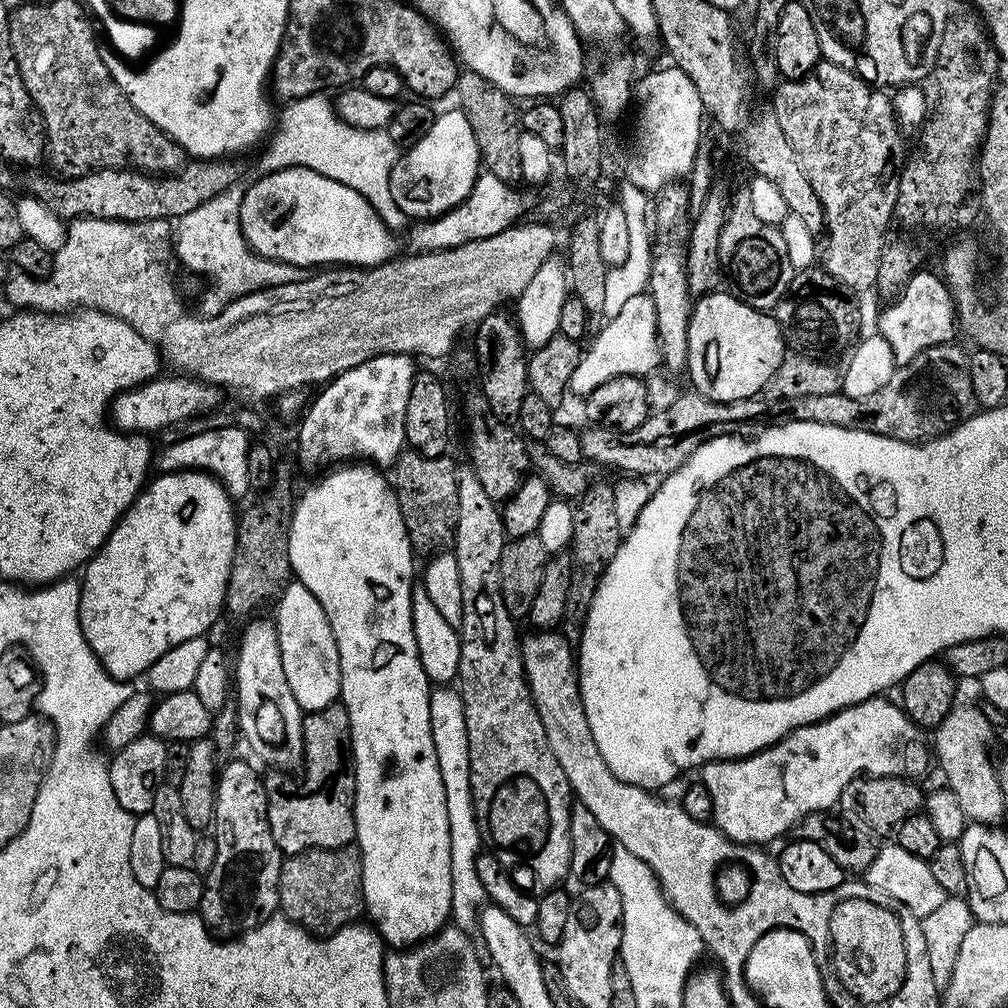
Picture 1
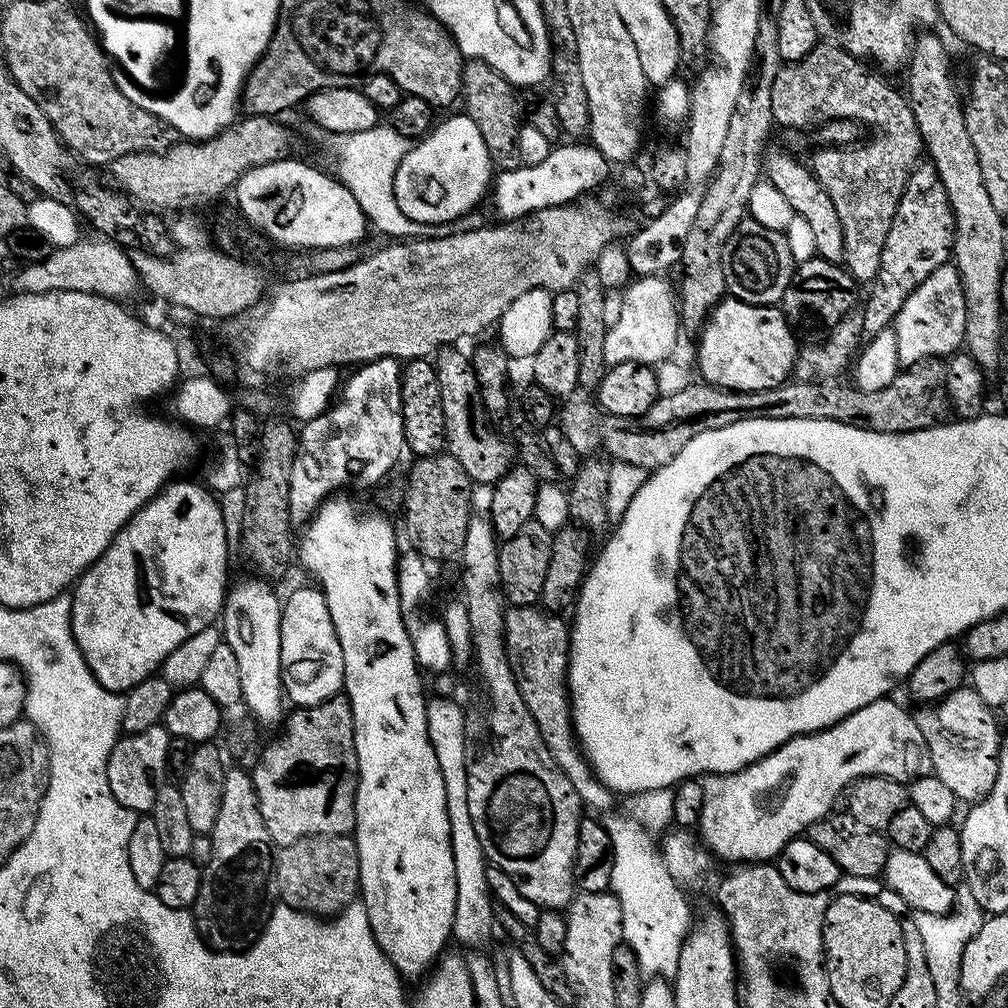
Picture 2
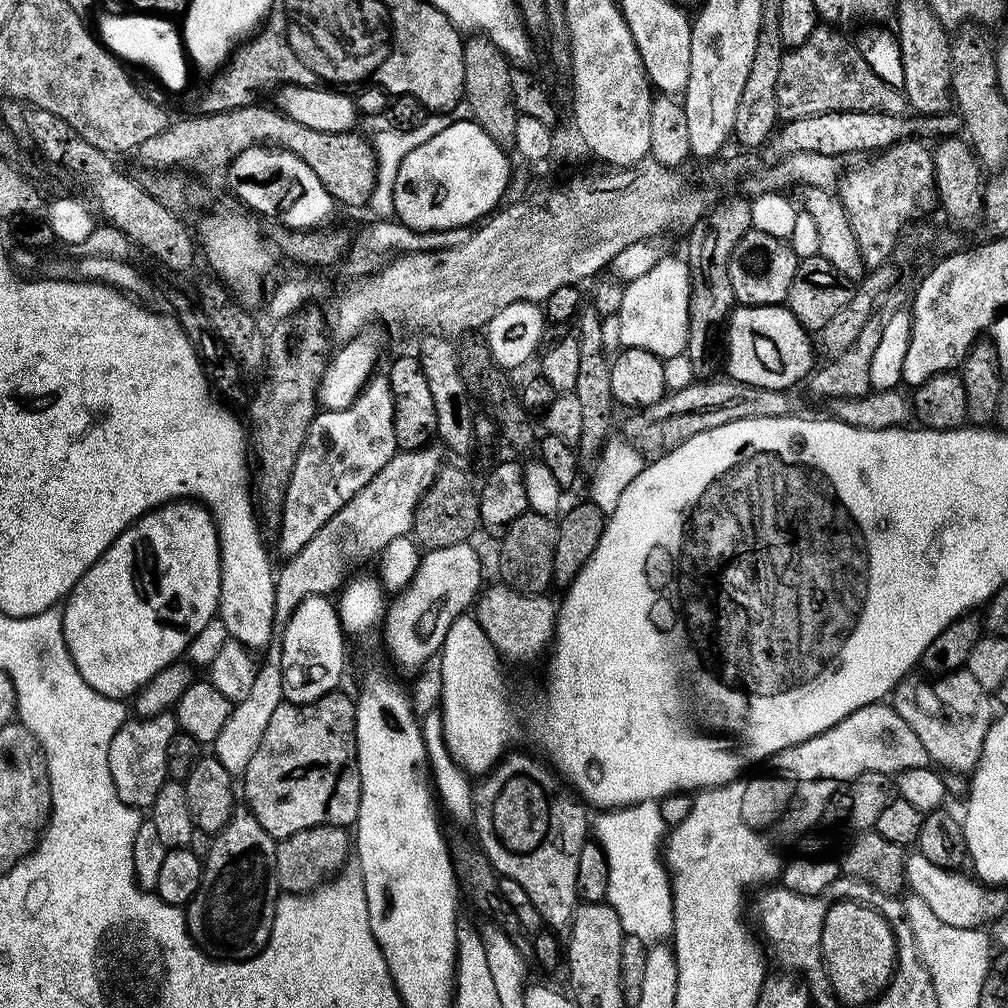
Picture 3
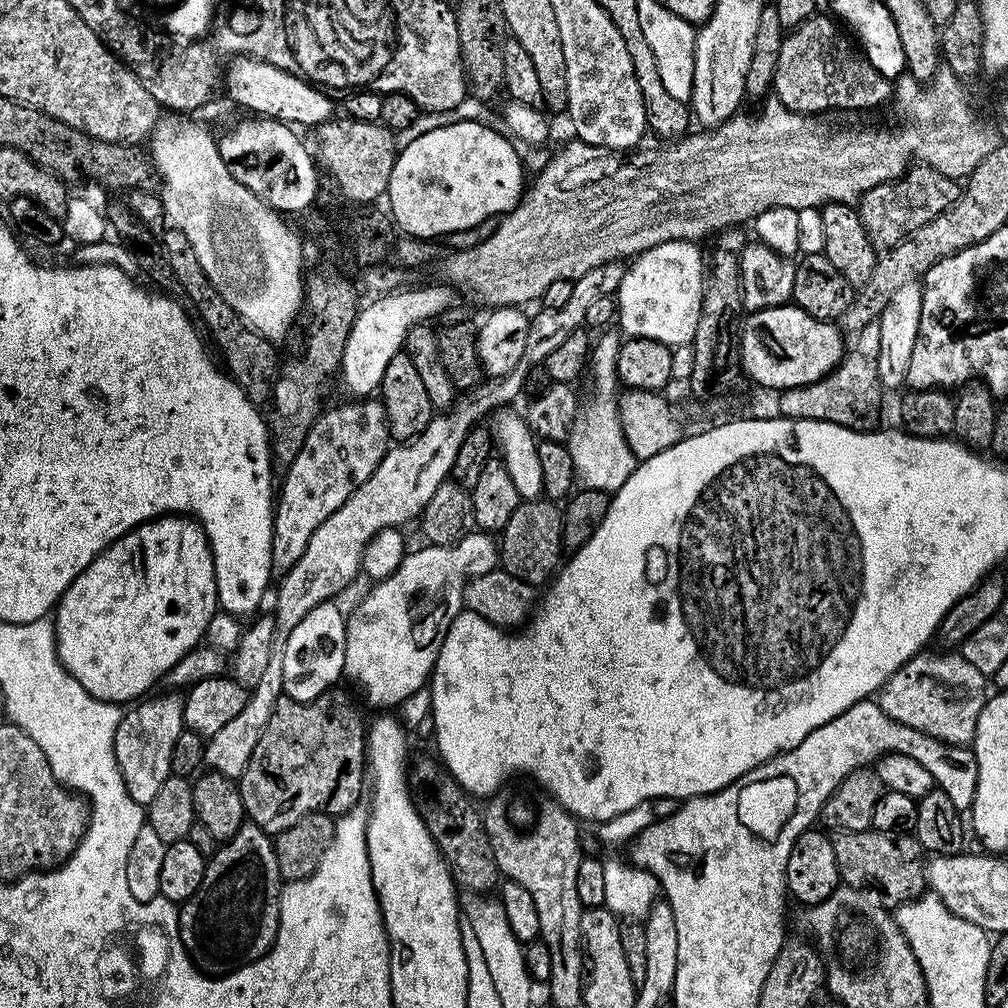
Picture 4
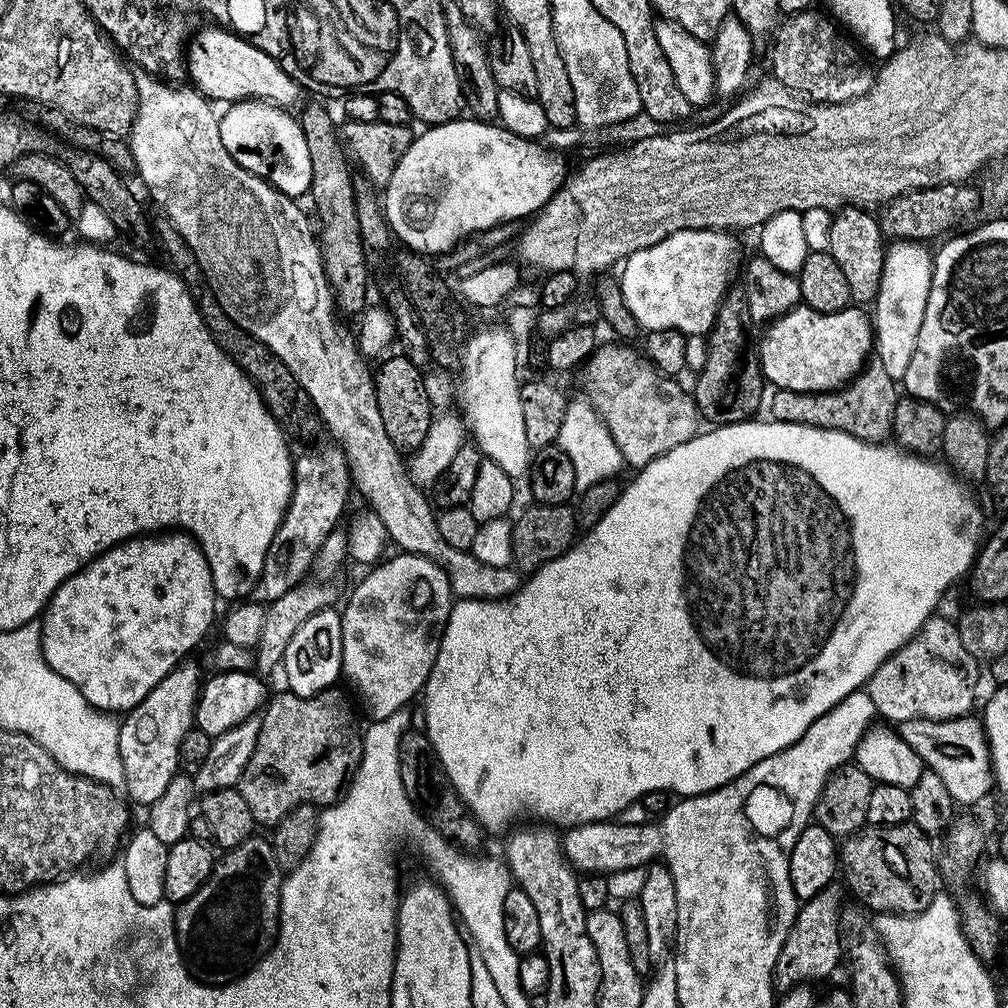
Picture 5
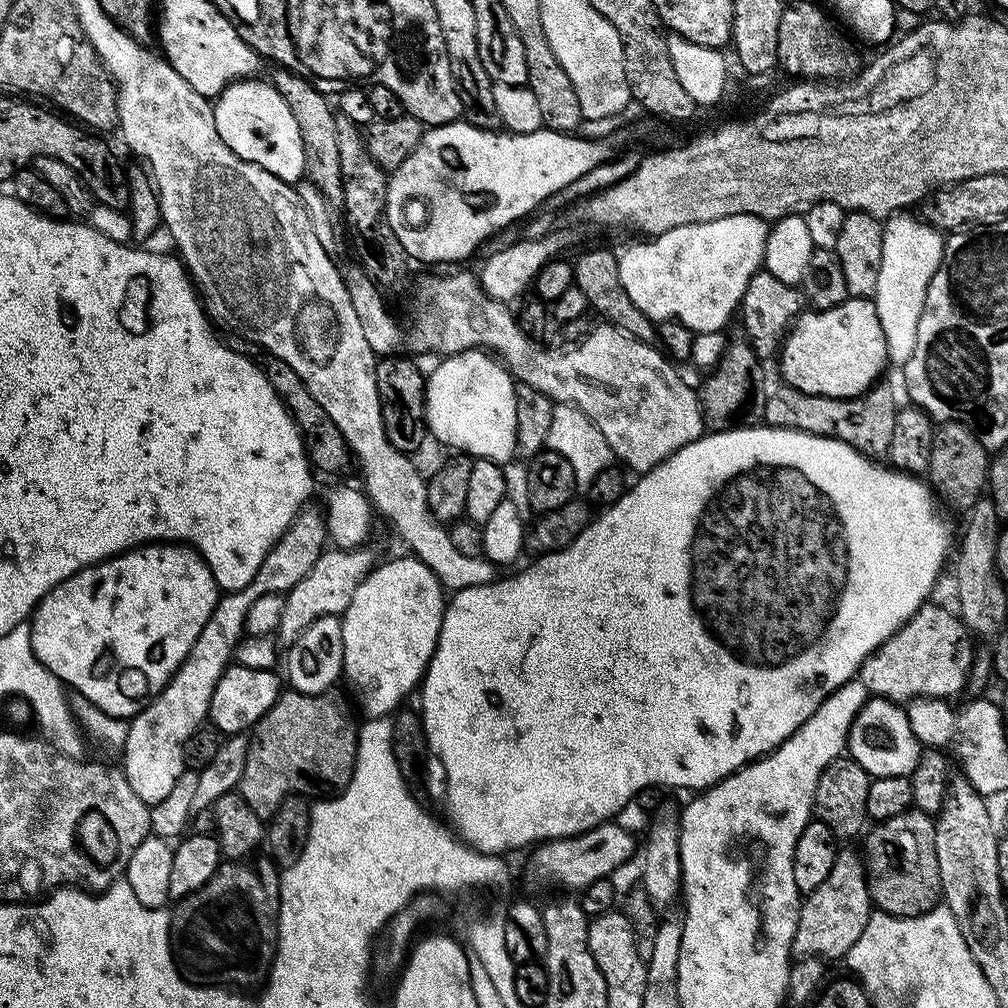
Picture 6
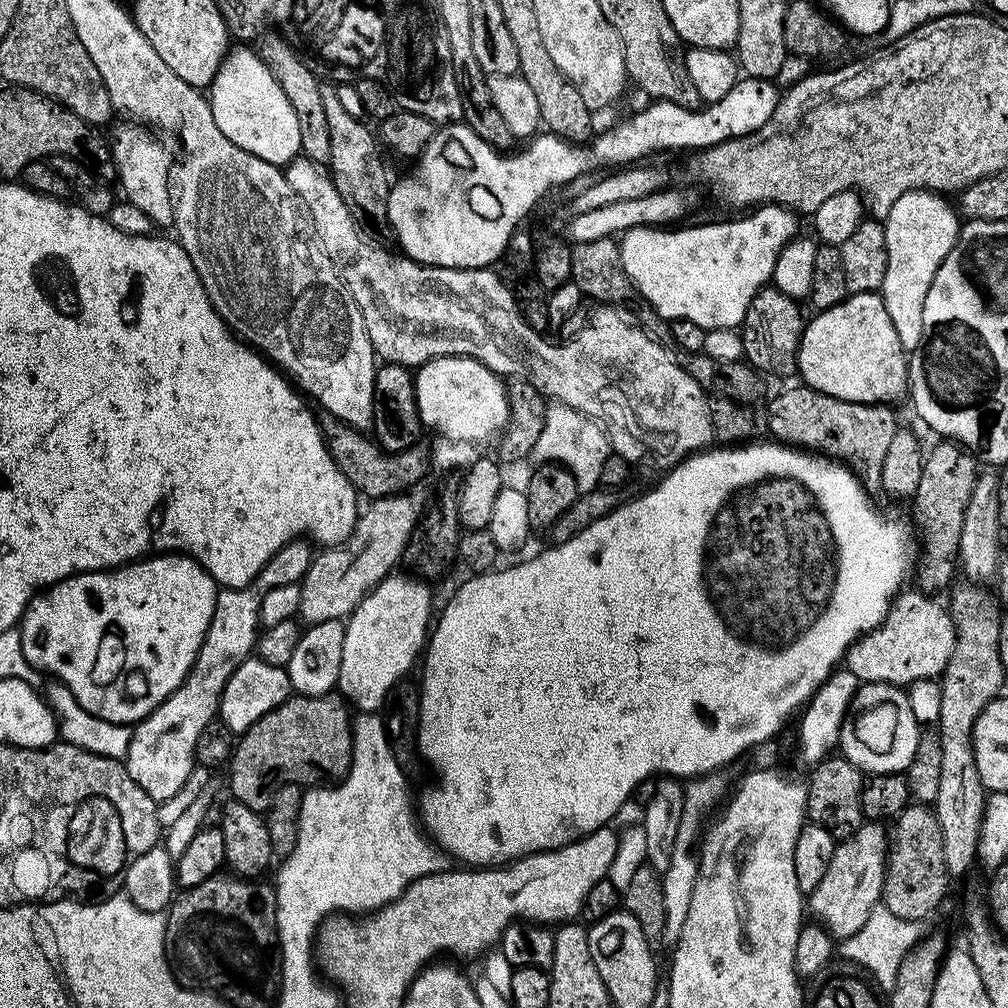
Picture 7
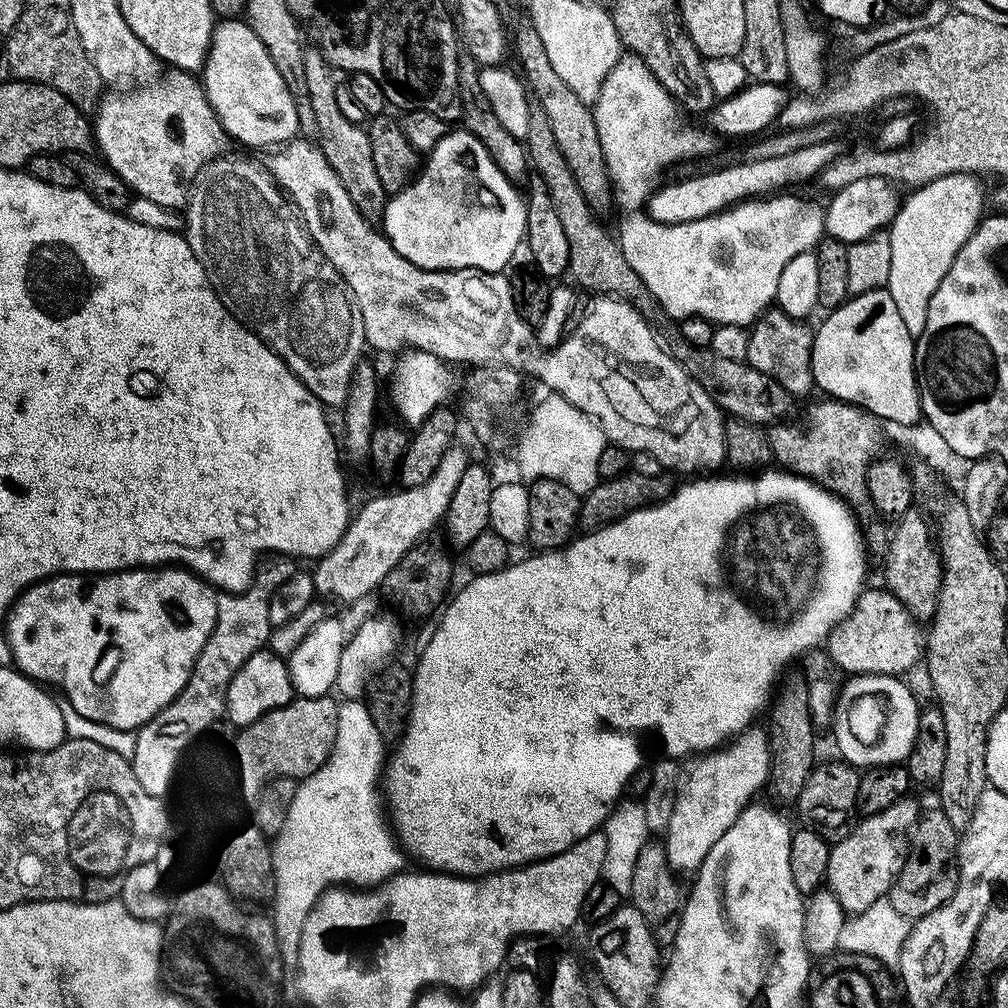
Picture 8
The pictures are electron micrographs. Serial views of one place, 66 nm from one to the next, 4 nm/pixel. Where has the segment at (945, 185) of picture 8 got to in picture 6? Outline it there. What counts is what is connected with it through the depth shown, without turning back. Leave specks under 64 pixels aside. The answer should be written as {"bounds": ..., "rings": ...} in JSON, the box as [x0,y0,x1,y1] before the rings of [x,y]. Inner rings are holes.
{"bounds":[874,214,946,366],"rings":[[[893,214],[883,221],[882,270],[878,270],[878,290],[874,297],[878,322],[882,322],[882,334],[886,334],[888,359],[896,366],[904,365],[910,354],[914,354],[918,318],[922,318],[930,282],[944,261],[946,243],[941,229],[933,228],[919,215],[904,215],[908,214]]]}

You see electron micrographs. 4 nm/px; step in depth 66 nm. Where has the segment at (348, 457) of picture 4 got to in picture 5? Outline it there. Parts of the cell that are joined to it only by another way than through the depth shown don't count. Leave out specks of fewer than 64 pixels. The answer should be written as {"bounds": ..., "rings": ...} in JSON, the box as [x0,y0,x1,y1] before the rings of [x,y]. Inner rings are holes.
{"bounds":[254,442,354,602],"rings":[[[327,442],[328,444],[320,444],[317,443],[315,446],[317,448],[312,448],[309,452],[304,452],[295,457],[294,467],[292,469],[292,497],[290,498],[290,502],[288,503],[288,508],[284,512],[284,517],[282,518],[282,522],[278,526],[278,530],[274,534],[274,538],[270,542],[270,550],[266,550],[266,558],[264,559],[264,572],[258,578],[258,582],[256,583],[256,591],[254,593],[255,599],[260,602],[271,602],[282,597],[288,590],[294,588],[305,581],[309,572],[313,569],[313,564],[315,562],[315,556],[319,552],[319,548],[322,546],[324,540],[326,540],[327,536],[331,534],[332,531],[337,529],[339,524],[336,524],[340,520],[340,515],[344,512],[344,507],[348,504],[348,491],[351,493],[353,491],[354,485],[352,483],[352,471],[348,468],[348,459],[344,457],[344,451],[340,448],[339,443],[336,442]]]}

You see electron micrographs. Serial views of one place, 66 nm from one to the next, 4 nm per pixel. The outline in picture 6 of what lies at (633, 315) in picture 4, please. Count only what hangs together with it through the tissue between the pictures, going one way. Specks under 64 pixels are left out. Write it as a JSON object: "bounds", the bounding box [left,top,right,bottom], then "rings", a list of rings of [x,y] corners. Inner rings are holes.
{"bounds":[619,214,769,334],"rings":[[[734,214],[709,224],[683,224],[660,236],[641,239],[641,244],[632,244],[619,253],[620,281],[630,294],[630,302],[654,322],[678,319],[696,334],[727,329],[728,319],[737,315],[750,278],[761,271],[769,227],[769,221],[761,216]]]}

